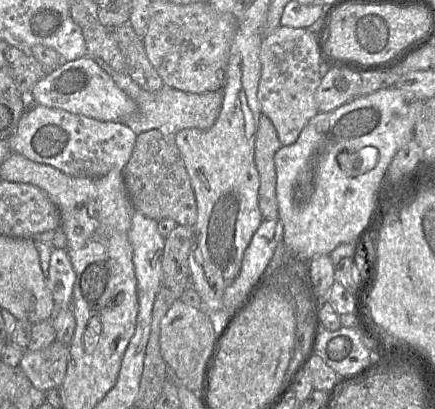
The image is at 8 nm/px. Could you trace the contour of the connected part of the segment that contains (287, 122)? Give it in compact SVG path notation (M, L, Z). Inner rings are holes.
M280 26L275 32L266 35L260 48L261 78L258 87L258 101L263 115L274 125L282 146L290 146L299 138L305 126L319 113L315 93L321 83L318 48L315 35L307 29Z

